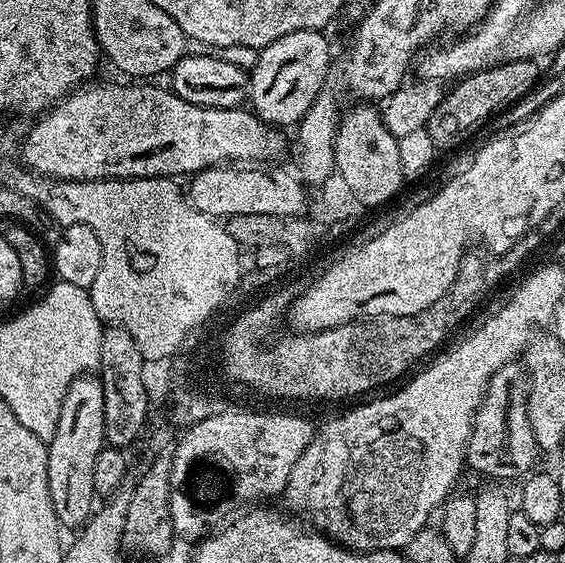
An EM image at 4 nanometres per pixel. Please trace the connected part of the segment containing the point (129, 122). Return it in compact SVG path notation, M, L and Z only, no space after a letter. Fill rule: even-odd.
M84 84L71 91L66 98L55 103L50 110L38 115L34 119L35 122L31 126L31 131L27 134L27 139L23 142L23 162L22 165L26 169L34 172L36 175L42 176L48 180L62 180L65 182L96 182L102 178L169 178L172 180L178 179L180 176L178 174L187 174L186 176L194 176L199 173L200 170L207 170L211 166L222 166L224 164L267 164L271 157L279 150L279 134L280 131L272 127L270 122L263 122L257 115L255 115L250 109L247 108L236 108L234 110L218 110L212 106L198 106L197 104L189 104L189 100L181 100L181 96L177 96L174 90L170 88L164 88L162 90L159 86L151 86L155 84L127 84L131 86L91 86L95 84Z

